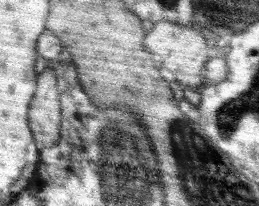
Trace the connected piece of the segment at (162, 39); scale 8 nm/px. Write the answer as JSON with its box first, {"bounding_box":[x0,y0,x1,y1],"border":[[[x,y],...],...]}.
{"bounding_box":[144,21,213,89],"border":[[[168,21],[153,23],[154,27],[145,34],[144,47],[153,54],[159,66],[172,80],[176,80],[185,89],[195,87],[199,89],[208,80],[203,75],[204,64],[213,56],[212,50],[208,50],[208,44],[200,32],[196,32],[190,26],[180,26]]]}

